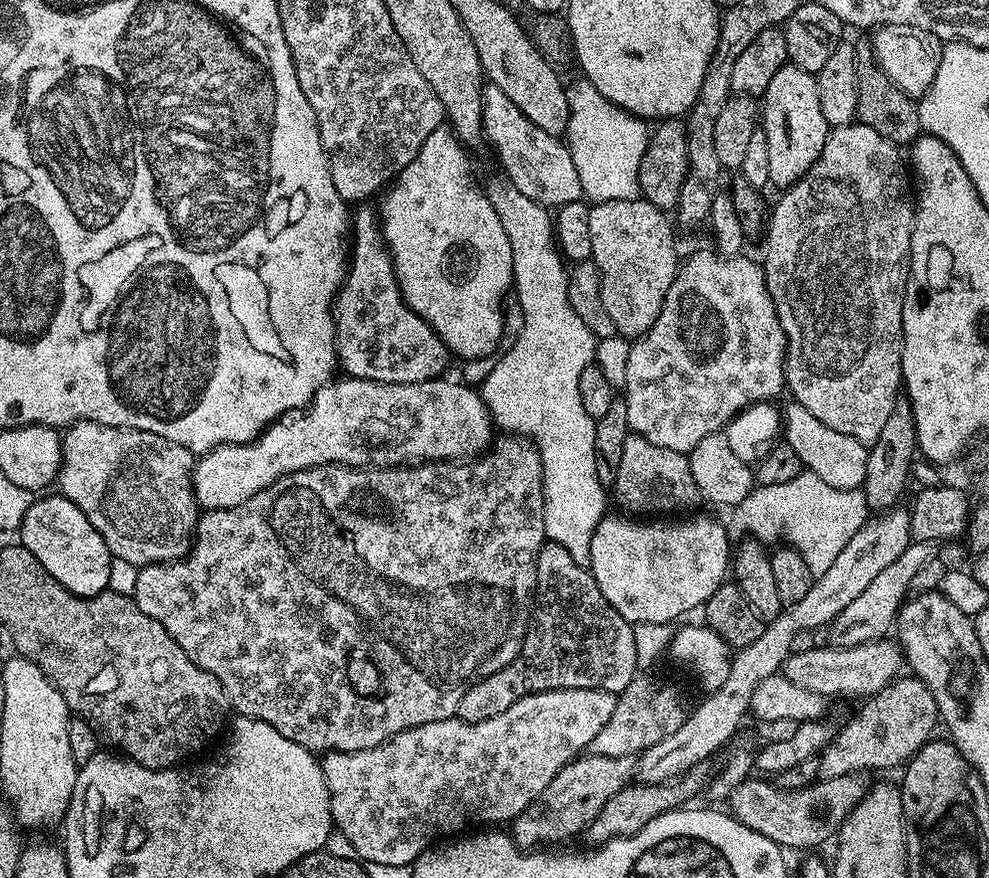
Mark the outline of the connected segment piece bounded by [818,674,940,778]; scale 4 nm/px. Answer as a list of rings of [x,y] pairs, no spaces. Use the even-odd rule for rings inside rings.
[[[911,674],[901,675],[861,704],[864,705],[849,718],[848,725],[841,732],[839,729],[820,753],[821,777],[841,776],[872,768],[899,769],[928,743],[935,733],[932,731],[936,724],[938,728],[940,711],[934,702],[934,694],[930,694],[927,686]]]

